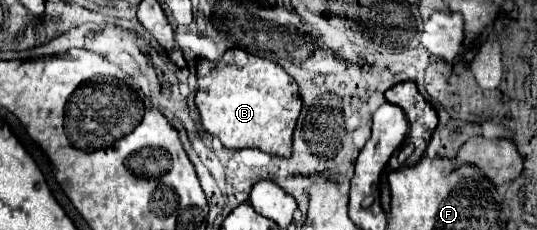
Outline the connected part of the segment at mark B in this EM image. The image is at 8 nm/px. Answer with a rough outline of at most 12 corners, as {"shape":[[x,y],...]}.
{"shape":[[275,62],[197,66],[197,110],[225,148],[289,158],[303,106]]}

